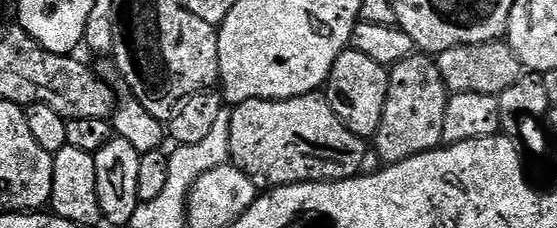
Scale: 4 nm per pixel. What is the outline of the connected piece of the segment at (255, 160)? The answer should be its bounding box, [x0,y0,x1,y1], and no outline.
[228,91,370,191]

